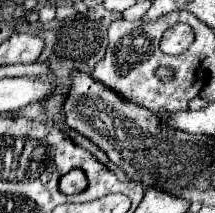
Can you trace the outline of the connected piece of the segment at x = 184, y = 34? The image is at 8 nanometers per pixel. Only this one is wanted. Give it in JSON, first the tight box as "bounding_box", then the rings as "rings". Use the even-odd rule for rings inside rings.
{"bounding_box":[162,24,194,54],"rings":[[[176,24],[164,33],[162,38],[162,52],[166,54],[182,54],[194,41],[194,33],[186,24]]]}

